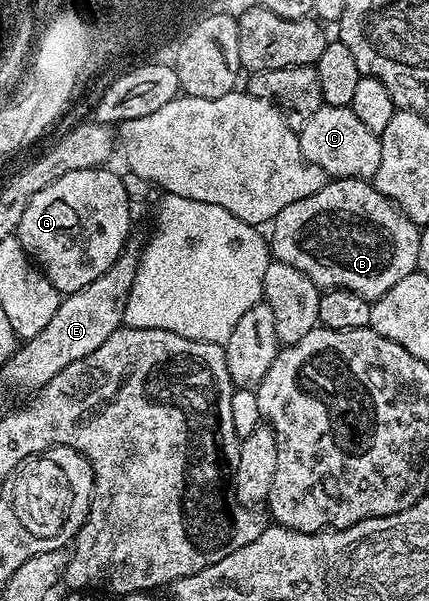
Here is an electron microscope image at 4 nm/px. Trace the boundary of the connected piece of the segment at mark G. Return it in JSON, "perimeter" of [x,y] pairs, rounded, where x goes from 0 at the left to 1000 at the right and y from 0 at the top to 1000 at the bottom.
{"perimeter":[[[256,278],[159,285],[159,291],[140,291],[140,298],[112,304],[103,318],[84,318],[84,324],[75,324],[75,338],[56,344],[37,393],[56,418],[84,436],[121,478],[135,481],[138,489],[175,488],[205,478],[214,464],[233,464],[242,451],[263,444],[294,413],[294,403],[305,399],[303,338],[308,328],[291,321],[282,293],[273,286],[266,290]]]}

